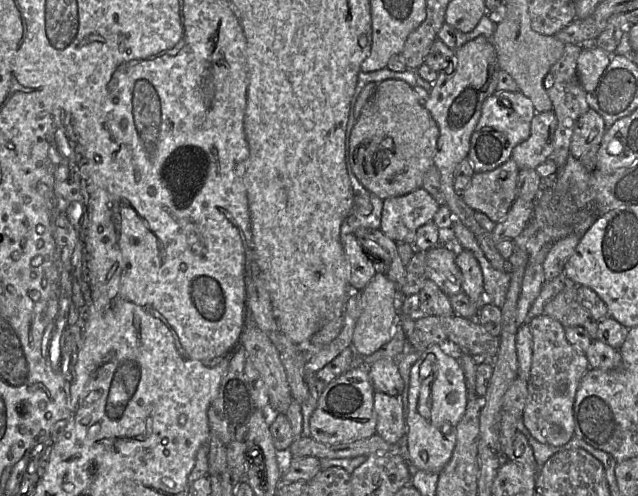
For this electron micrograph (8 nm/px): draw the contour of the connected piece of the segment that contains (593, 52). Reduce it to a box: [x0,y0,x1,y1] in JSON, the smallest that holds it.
[577,39,611,93]

